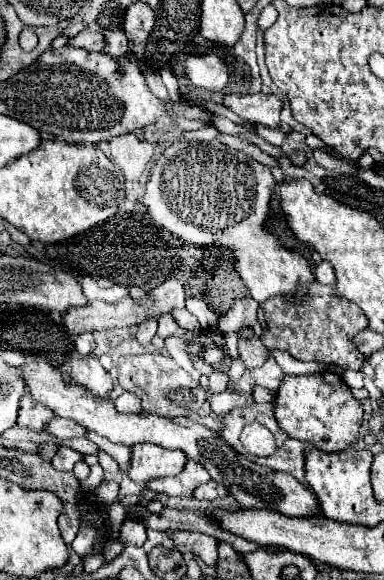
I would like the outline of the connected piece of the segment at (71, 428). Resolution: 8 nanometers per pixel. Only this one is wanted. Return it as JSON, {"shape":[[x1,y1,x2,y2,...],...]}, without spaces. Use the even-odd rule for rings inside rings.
{"shape":[[53,417,53,421,47,423,45,433,61,437,61,439,71,439,71,437,83,437,87,429,83,429,81,425,77,425,75,421,63,419,63,417]]}

